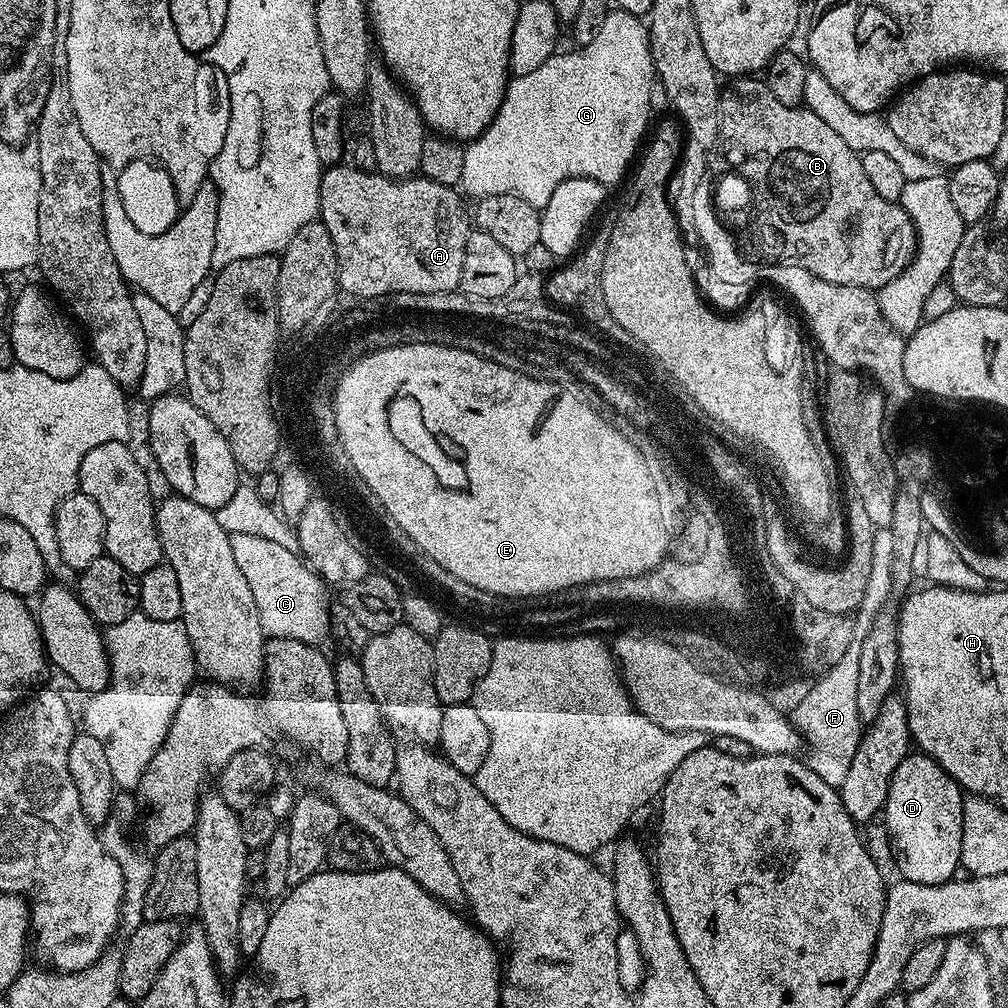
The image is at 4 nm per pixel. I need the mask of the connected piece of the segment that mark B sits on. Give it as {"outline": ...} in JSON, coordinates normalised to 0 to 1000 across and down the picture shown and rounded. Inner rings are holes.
{"outline":[[[730,77],[723,83],[726,84],[723,87],[721,84],[715,90],[712,112],[713,138],[716,139],[722,135],[722,146],[716,149],[716,155],[723,159],[723,164],[727,168],[738,167],[738,175],[746,175],[746,179],[750,179],[750,183],[754,183],[754,187],[750,187],[749,194],[754,194],[754,202],[758,202],[758,206],[762,206],[762,210],[766,210],[766,218],[770,218],[770,222],[774,222],[774,226],[778,226],[778,230],[782,230],[782,238],[786,238],[786,242],[790,242],[790,250],[794,250],[794,254],[798,254],[798,258],[802,258],[802,264],[799,267],[804,268],[819,280],[855,284],[866,288],[872,288],[875,284],[882,282],[888,274],[895,272],[897,267],[904,263],[905,256],[909,253],[909,223],[897,211],[897,207],[893,205],[892,201],[875,196],[871,192],[871,188],[867,188],[867,185],[863,185],[863,177],[859,177],[859,173],[855,169],[855,161],[851,152],[843,145],[839,145],[839,141],[835,141],[835,137],[831,137],[831,133],[827,133],[827,129],[823,129],[823,125],[819,125],[819,121],[815,121],[815,117],[812,117],[812,113],[805,111],[802,106],[772,101],[772,97],[768,97],[768,93],[757,78]]]}

